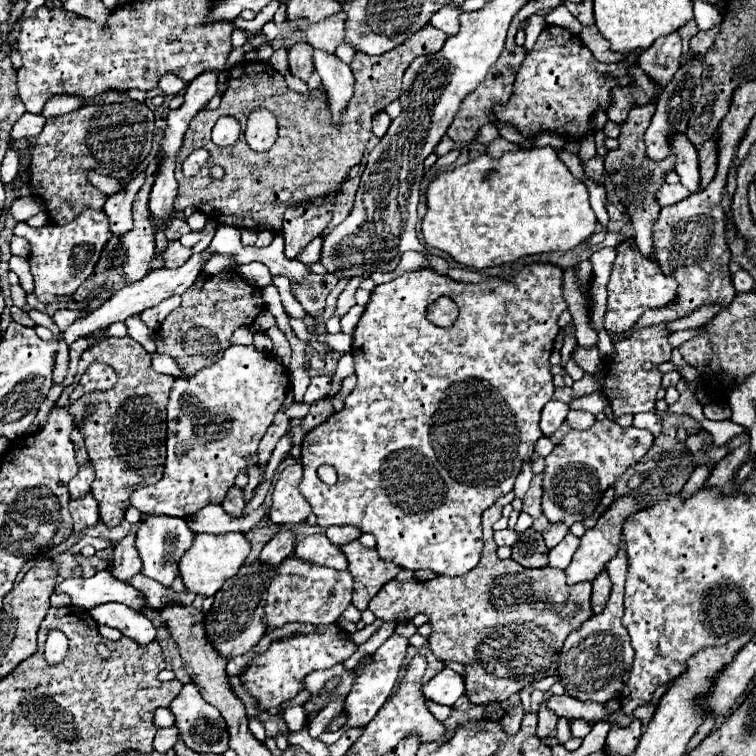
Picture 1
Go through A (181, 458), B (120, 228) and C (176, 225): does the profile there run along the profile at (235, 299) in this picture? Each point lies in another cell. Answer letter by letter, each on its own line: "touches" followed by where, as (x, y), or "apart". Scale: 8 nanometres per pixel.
A: touches (212, 364)
B: apart
C: apart

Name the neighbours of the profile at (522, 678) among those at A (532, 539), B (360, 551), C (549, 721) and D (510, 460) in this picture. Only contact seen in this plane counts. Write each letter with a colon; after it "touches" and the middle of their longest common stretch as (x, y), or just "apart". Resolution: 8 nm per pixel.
A: touches (527, 567)
B: touches (378, 590)
C: apart
D: touches (482, 539)

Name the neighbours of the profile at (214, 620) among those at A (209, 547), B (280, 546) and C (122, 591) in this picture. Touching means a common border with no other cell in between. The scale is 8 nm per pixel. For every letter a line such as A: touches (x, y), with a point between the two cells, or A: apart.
A: touches (228, 578)
B: touches (266, 562)
C: apart

